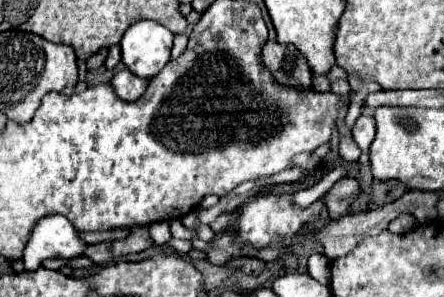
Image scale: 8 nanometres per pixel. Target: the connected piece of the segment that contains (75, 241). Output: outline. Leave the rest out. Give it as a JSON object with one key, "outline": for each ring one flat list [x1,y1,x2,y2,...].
{"outline":[[63,215,43,217,31,231,29,245,23,253,25,271,39,269,43,259,75,259,81,257,87,243,79,237,79,231]]}

